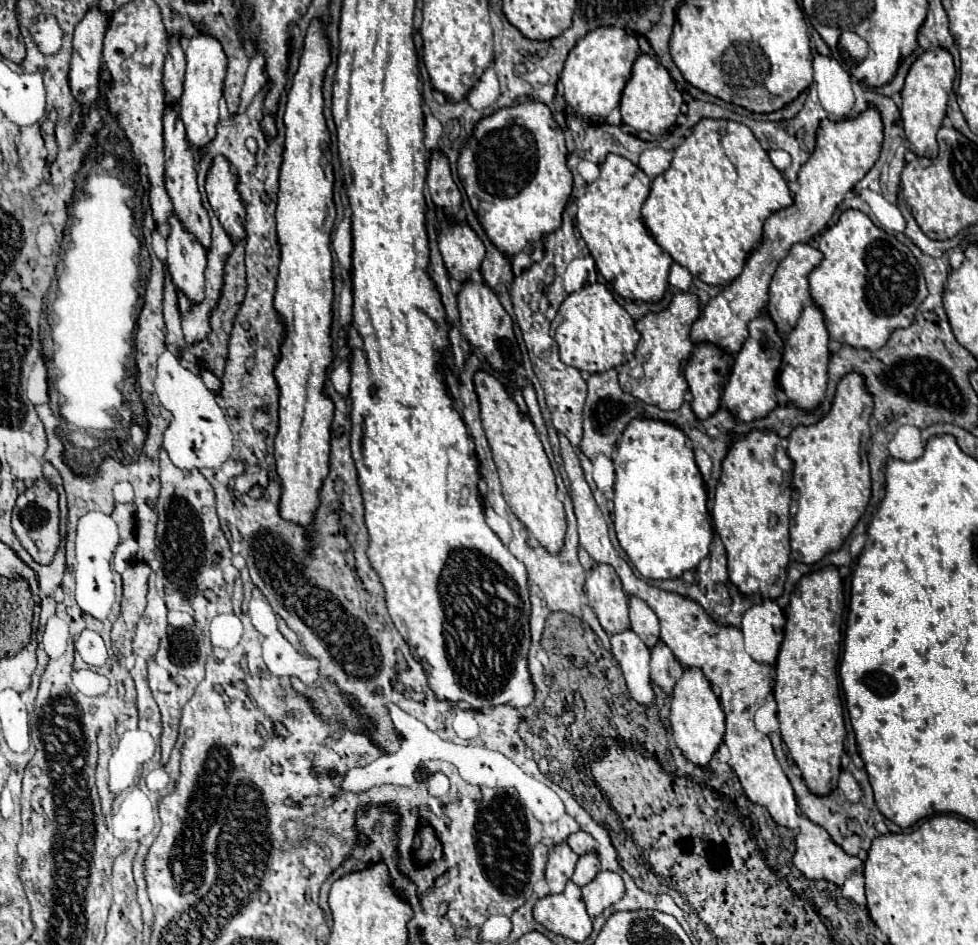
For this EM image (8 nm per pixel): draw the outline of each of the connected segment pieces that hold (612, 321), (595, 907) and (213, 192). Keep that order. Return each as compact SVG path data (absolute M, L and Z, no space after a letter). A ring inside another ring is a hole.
M589 283L583 289L567 295L567 299L561 303L557 317L551 323L551 337L559 345L563 363L577 367L579 371L601 373L631 361L641 335L635 329L635 321L615 301L613 293L601 283Z
M605 869L599 871L597 877L589 881L589 885L585 885L581 891L583 891L583 901L587 903L589 917L599 915L605 907L617 903L625 895L621 875Z
M215 155L207 179L205 179L207 199L219 217L221 225L229 233L231 239L245 237L245 205L239 199L237 191L237 175L233 165L223 155Z

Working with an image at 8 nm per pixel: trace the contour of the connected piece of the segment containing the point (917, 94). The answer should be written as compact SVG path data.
M939 45L935 49L921 53L905 77L905 85L901 89L901 97L903 97L901 117L905 125L905 137L911 141L911 149L919 157L937 157L939 147L937 147L935 135L945 117L945 107L947 107L949 93L953 89L955 75L957 71L955 71L951 53Z

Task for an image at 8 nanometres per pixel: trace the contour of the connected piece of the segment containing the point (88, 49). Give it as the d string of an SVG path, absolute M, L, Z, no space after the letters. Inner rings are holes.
M99 5L89 7L85 17L75 29L73 37L73 59L71 59L71 71L69 71L69 85L75 95L75 99L83 105L83 111L89 109L89 105L97 99L99 95L99 69L101 69L101 53L103 53L103 39L105 31L109 27L109 13L101 13Z

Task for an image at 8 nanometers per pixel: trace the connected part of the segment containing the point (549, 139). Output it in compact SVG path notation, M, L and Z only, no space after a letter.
M525 101L511 107L501 107L489 117L483 117L467 141L457 163L459 177L465 193L475 209L481 225L485 227L493 245L509 257L521 251L531 251L543 235L561 227L561 213L571 195L573 179L567 169L567 147L563 129L555 123L551 109L539 101Z

